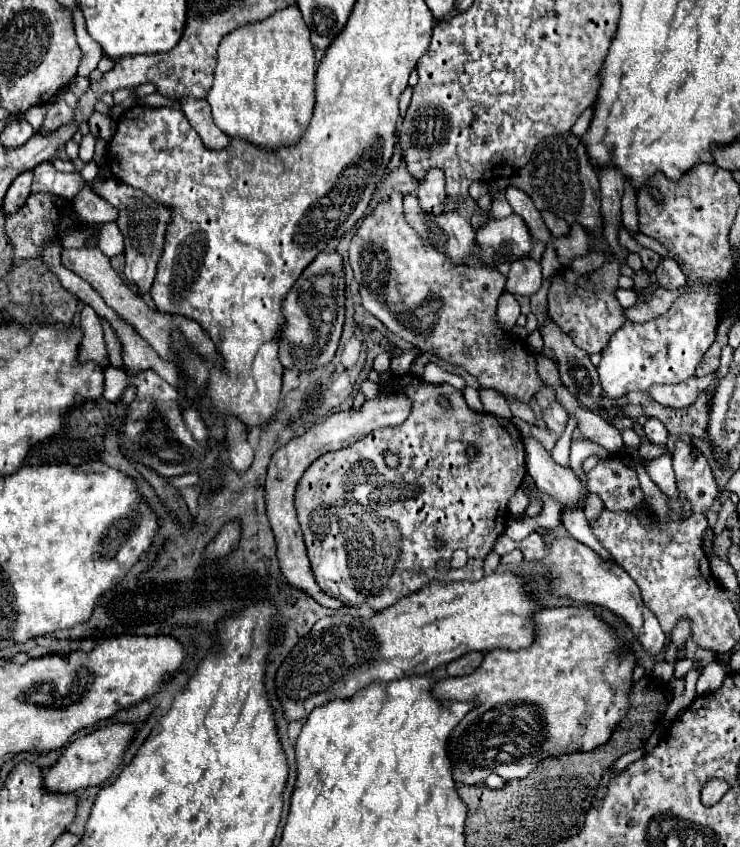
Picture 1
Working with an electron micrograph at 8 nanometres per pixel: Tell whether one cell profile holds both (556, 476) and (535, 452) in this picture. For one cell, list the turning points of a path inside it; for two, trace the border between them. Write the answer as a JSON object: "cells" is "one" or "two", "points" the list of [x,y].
{"cells":"one","points":[[543,465]]}

